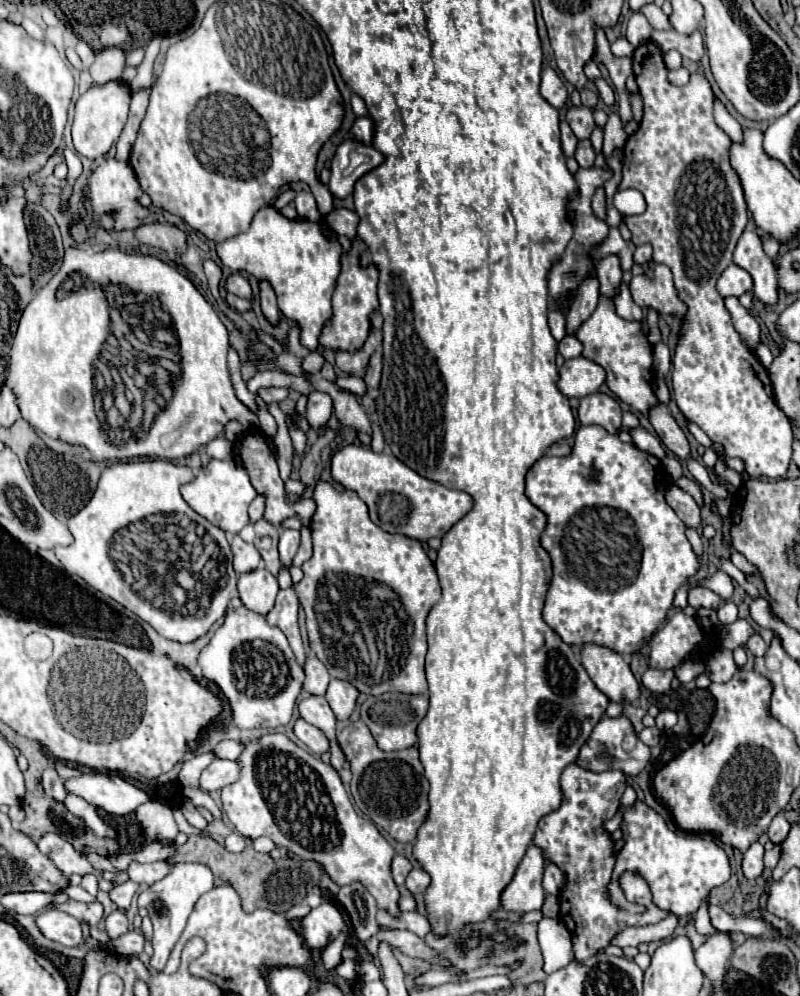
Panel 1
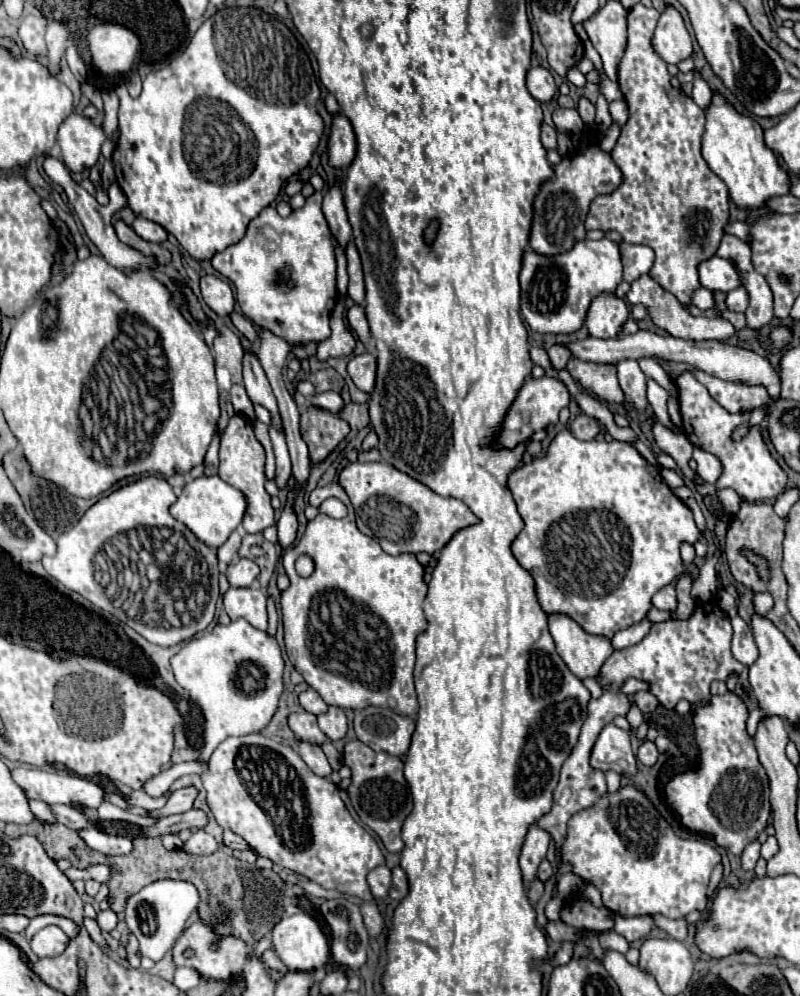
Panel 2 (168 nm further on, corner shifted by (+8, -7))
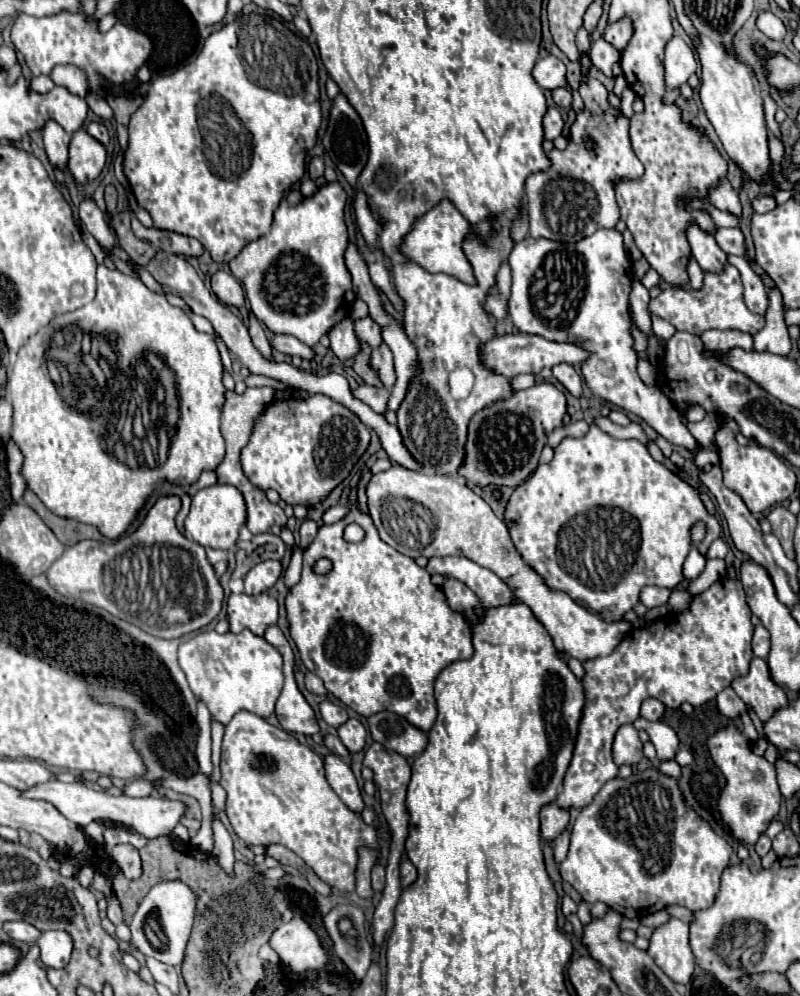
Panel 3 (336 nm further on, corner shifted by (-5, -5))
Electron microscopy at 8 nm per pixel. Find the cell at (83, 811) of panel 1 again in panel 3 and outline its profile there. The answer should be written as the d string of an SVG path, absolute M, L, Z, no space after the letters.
M118 844L110 850L112 856L112 864L116 864L116 868L120 868L120 872L128 878L128 880L136 880L142 876L142 862L140 862L140 854L134 846L130 844Z

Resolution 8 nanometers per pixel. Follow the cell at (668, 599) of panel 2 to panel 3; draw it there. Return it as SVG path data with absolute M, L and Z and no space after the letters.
M648 586L648 588L642 588L642 592L640 592L640 602L642 602L646 608L662 606L662 604L668 602L668 596L670 596L670 590L668 590L668 588Z

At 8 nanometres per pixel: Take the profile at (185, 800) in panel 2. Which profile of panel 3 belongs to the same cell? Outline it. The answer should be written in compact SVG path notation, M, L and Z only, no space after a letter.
M44 782L44 784L36 784L36 788L26 788L20 790L22 796L28 796L32 800L46 800L50 804L54 804L68 820L76 822L78 826L86 826L94 820L110 820L110 822L120 822L130 826L134 832L138 832L140 836L152 840L152 838L160 838L160 836L170 836L174 826L178 824L178 820L184 814L184 804L174 802L174 800L162 800L162 798L154 798L154 796L146 796L146 798L128 798L128 796L110 796L104 794L100 790L92 790L86 788L82 784L66 784L66 782Z

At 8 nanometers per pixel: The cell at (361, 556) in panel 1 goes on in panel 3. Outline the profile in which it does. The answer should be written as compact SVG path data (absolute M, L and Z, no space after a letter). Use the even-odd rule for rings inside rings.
M356 490L350 494L350 514L330 526L318 530L316 540L304 552L304 566L300 582L290 588L286 596L286 614L290 622L290 638L296 642L304 666L316 674L326 690L334 694L344 706L352 708L360 716L372 716L382 710L404 716L412 726L428 732L436 720L434 680L436 676L456 660L468 660L472 648L472 628L466 618L448 606L442 588L430 582L430 574L416 566L416 562L392 546L388 546L376 532L372 518L358 512ZM348 524L360 524L366 532L362 542L346 542L344 528ZM320 558L332 560L332 570L316 574L314 564Z

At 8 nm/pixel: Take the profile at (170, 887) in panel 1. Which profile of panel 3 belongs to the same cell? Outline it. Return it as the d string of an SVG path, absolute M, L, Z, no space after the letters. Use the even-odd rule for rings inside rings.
M160 882L156 886L152 886L152 890L146 894L144 902L140 904L138 912L134 914L132 922L130 922L130 946L136 948L138 952L142 952L144 956L148 958L154 958L158 962L164 962L164 964L170 964L170 966L180 966L182 960L184 960L184 948L186 948L186 942L190 938L190 928L192 928L192 922L194 922L194 912L196 912L196 896L194 892L184 884L184 882ZM150 920L156 920L158 926L162 928L164 936L166 936L166 950L156 950L146 934L144 934L144 926L146 922Z

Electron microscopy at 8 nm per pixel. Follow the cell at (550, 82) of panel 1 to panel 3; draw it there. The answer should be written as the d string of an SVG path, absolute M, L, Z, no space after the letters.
M548 54L546 58L538 58L536 60L536 66L532 70L532 76L540 84L540 88L554 90L554 88L564 86L566 66L562 64L562 60L558 60L556 56Z

